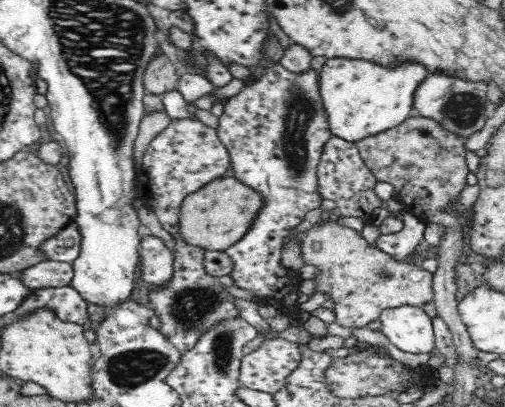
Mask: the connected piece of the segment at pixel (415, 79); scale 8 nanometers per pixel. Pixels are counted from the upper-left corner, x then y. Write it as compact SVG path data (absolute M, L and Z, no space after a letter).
M331 58L318 73L318 89L332 136L347 142L385 132L413 116L413 95L428 72L416 62L399 62L397 68L383 68L365 59Z

